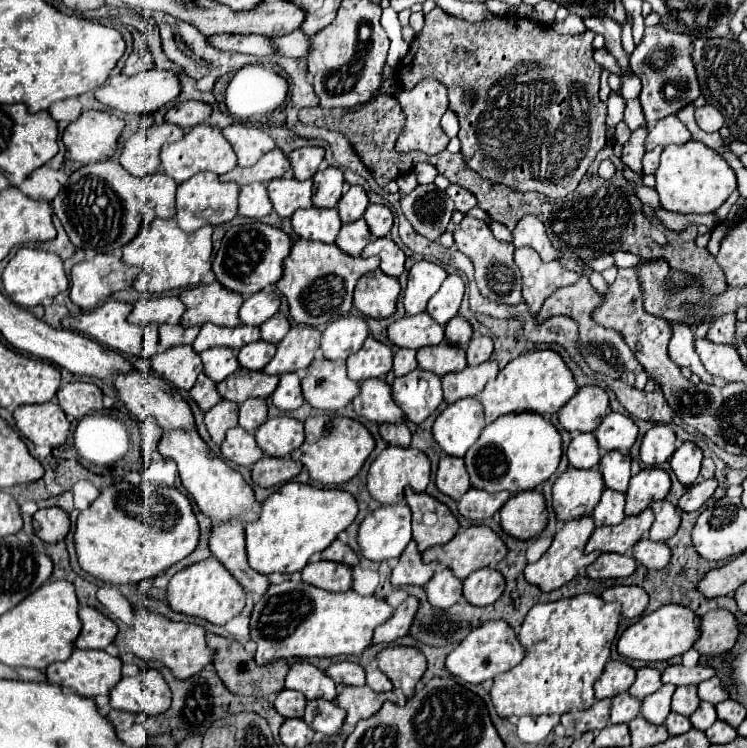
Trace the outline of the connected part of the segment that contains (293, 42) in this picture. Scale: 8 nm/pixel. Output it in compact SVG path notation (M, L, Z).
M295 30L287 36L275 38L275 48L279 54L289 58L305 58L311 50L311 36L303 34L303 30Z

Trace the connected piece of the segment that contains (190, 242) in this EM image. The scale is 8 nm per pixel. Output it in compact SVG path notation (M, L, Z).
M153 220L147 230L141 230L123 248L123 262L127 262L129 266L139 266L143 270L133 282L133 287L141 294L148 293L148 290L151 294L161 294L165 290L197 286L203 274L211 270L211 234L213 226L203 226L187 234L175 220Z

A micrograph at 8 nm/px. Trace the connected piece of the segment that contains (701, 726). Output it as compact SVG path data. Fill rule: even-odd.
M701 702L701 706L689 716L693 728L697 730L707 730L715 720L717 720L717 712L715 712L715 706L709 704L709 702Z

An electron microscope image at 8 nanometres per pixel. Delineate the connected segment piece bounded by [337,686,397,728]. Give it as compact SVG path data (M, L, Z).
M345 686L343 692L337 696L337 704L347 712L347 718L345 718L345 724L347 726L355 726L361 718L369 718L373 716L381 706L383 702L397 702L395 694L393 692L387 692L387 694L377 694L373 692L369 686L361 686L361 688L351 688L351 686Z

